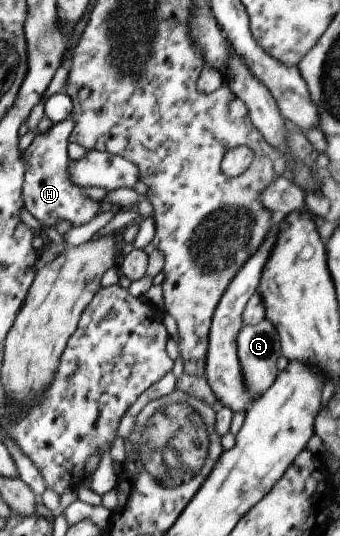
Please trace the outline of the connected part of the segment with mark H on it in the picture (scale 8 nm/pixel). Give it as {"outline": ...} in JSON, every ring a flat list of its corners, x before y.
{"outline":[[72,118,53,123,45,133,37,132,32,143,23,152,25,163,25,176,23,177,22,199,26,209,40,223,55,227,59,219,69,221,72,227,84,225,96,217,100,203,82,195,79,188,68,177,67,167,69,161,67,145,68,137,74,129]]}

